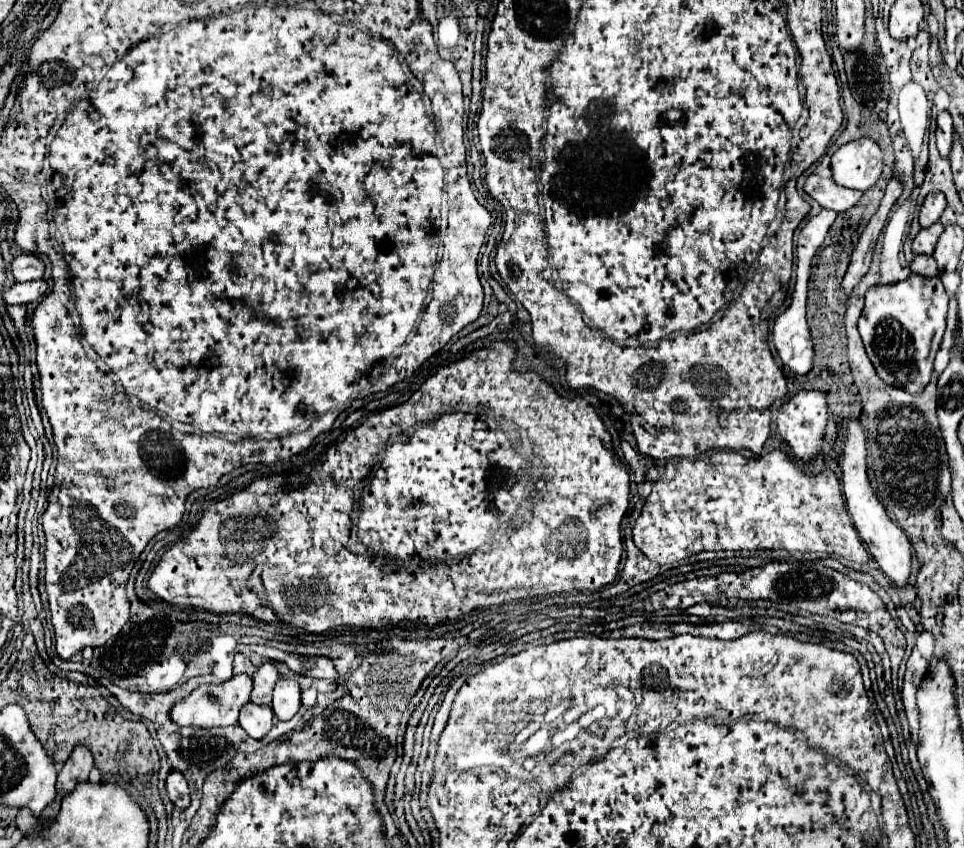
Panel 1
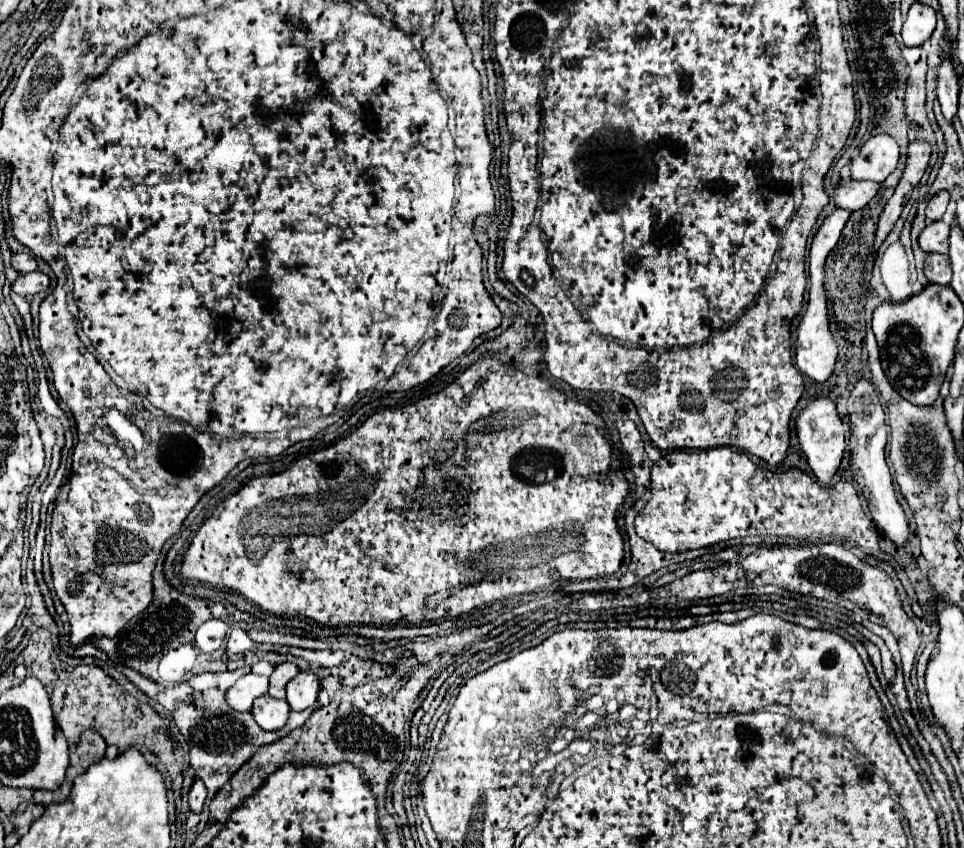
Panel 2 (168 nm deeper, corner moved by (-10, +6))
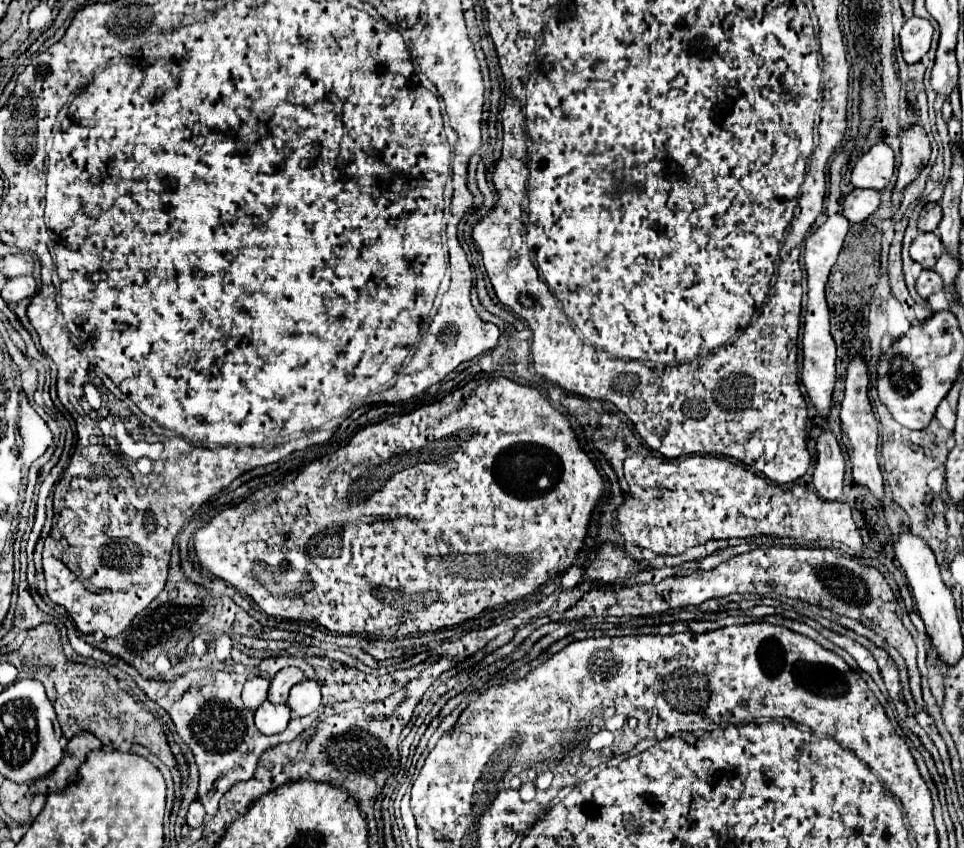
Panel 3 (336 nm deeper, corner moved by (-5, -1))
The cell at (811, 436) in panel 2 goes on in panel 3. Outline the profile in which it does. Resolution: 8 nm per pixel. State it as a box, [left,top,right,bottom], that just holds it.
[814,430,846,500]

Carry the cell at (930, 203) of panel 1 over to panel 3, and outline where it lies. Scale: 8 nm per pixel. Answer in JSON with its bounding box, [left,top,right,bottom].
[918,202,942,232]

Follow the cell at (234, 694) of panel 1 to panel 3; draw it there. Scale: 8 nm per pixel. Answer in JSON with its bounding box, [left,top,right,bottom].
[242,676,270,710]

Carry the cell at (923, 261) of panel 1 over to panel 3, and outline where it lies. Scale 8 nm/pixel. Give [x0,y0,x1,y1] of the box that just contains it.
[916,270,944,300]

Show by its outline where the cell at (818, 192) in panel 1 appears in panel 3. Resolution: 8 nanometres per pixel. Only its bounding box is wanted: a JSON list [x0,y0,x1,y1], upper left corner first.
[842,188,880,222]

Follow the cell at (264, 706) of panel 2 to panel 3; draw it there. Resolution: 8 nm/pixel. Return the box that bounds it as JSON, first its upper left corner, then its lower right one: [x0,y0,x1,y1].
[256,702,290,734]

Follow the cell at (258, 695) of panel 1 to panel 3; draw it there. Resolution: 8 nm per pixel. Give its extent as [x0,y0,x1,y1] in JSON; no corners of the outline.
[268,668,304,702]

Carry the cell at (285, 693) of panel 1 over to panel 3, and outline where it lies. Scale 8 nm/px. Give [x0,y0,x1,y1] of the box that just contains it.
[288,680,322,716]

